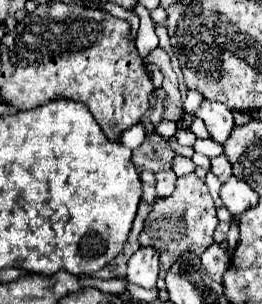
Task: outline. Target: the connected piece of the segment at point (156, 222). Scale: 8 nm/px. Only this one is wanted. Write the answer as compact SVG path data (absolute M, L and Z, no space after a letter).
M192 172L188 176L178 178L176 190L168 198L158 198L154 202L152 212L144 222L144 230L140 234L142 246L154 246L160 252L160 278L164 280L168 268L176 262L176 258L184 256L184 252L196 248L196 256L200 256L208 246L214 244L214 232L218 226L214 200L204 186L204 182Z

